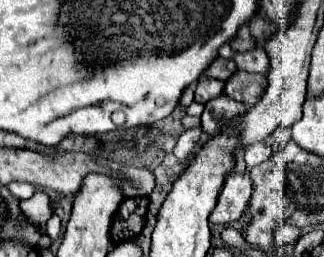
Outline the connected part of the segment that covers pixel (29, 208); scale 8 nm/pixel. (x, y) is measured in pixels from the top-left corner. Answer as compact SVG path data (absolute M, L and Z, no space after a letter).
M36 190L30 200L20 200L20 208L36 224L36 228L40 228L44 232L44 224L46 224L46 220L52 214L50 212L50 198L48 198L48 194L44 190Z

